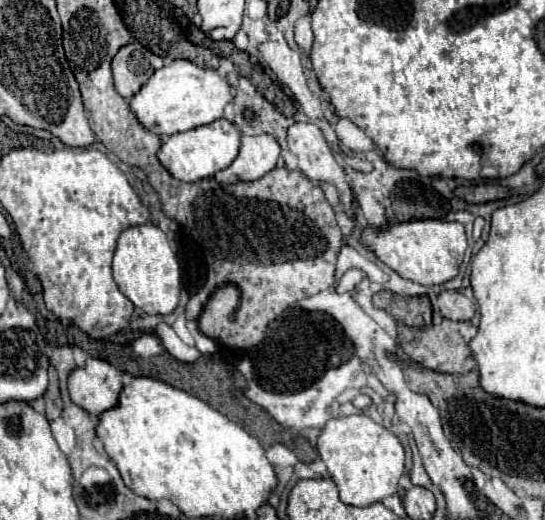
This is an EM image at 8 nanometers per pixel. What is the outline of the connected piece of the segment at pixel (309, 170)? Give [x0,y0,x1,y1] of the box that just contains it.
[287,122,355,216]

